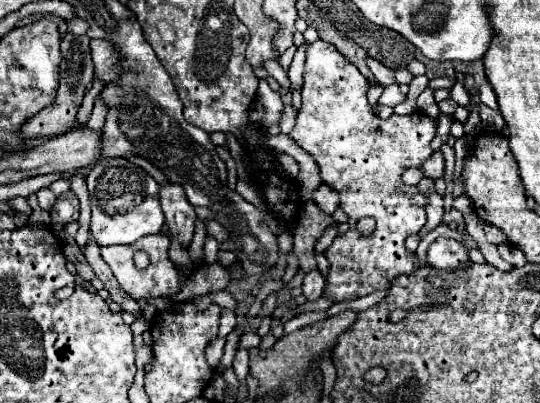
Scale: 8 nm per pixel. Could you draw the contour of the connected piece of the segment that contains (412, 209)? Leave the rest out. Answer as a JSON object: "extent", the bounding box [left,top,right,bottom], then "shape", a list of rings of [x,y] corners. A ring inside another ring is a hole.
{"extent":[290,39,436,303],"shape":[[[318,39],[306,47],[302,111],[290,137],[314,157],[322,183],[338,191],[340,207],[348,215],[350,229],[336,237],[326,251],[330,275],[324,295],[336,303],[388,289],[398,275],[412,273],[416,255],[406,253],[404,241],[426,223],[428,199],[418,187],[404,185],[402,173],[408,163],[424,163],[432,155],[430,141],[436,135],[436,125],[422,111],[380,119],[366,101],[368,87],[370,83],[356,65],[326,41]],[[362,217],[376,219],[376,229],[370,237],[362,237],[356,229]]]}

